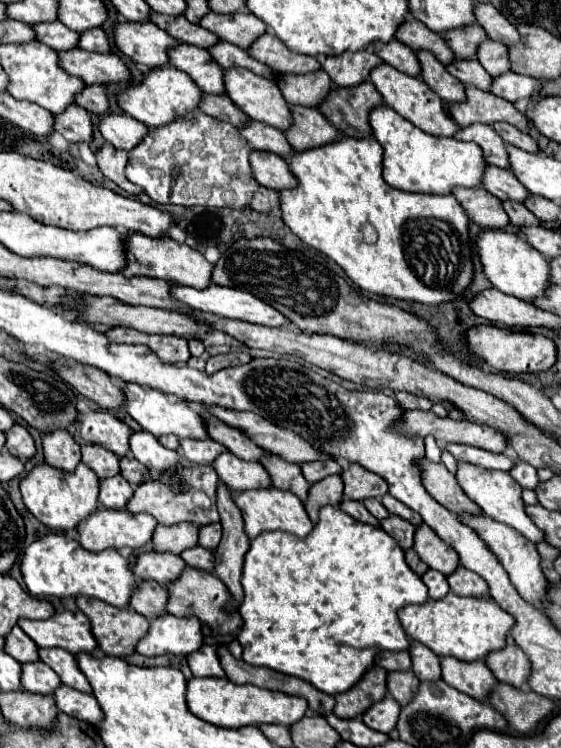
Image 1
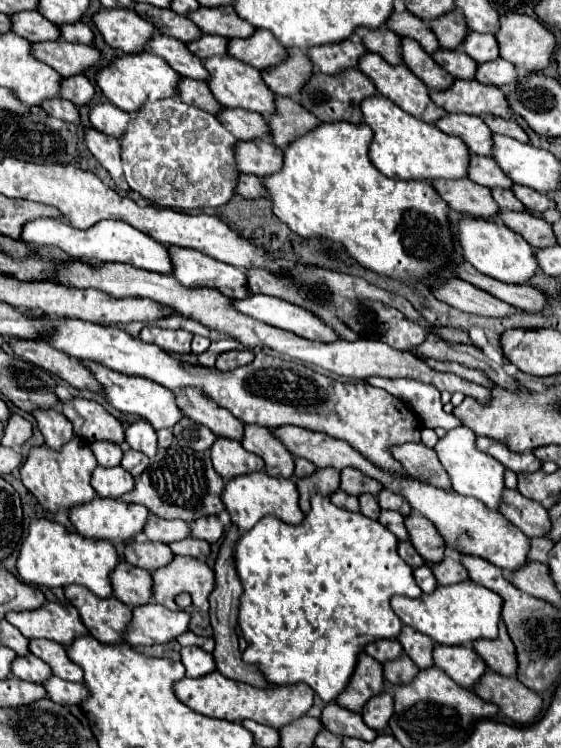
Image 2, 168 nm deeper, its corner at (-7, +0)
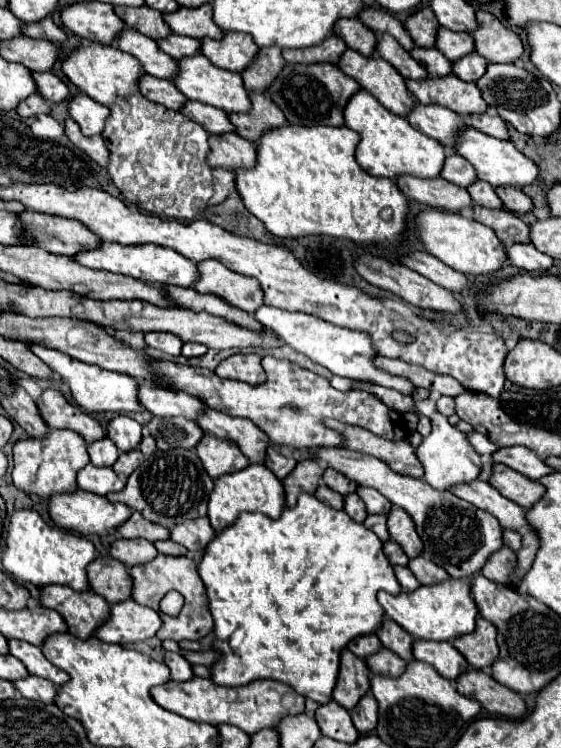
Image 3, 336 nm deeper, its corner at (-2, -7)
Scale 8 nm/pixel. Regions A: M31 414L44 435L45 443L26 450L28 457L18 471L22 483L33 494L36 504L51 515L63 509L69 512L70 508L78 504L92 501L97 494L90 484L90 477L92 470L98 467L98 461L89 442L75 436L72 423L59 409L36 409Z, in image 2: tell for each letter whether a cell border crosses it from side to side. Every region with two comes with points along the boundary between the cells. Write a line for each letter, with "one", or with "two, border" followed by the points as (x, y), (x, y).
A: two, border (74, 434), (57, 449), (44, 443)

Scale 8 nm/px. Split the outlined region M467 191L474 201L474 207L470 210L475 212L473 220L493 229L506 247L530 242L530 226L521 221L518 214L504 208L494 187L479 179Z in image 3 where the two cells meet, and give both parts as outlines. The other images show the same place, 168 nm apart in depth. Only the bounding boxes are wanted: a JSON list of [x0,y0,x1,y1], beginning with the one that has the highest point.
[[467,179,504,209],[470,204,530,247]]

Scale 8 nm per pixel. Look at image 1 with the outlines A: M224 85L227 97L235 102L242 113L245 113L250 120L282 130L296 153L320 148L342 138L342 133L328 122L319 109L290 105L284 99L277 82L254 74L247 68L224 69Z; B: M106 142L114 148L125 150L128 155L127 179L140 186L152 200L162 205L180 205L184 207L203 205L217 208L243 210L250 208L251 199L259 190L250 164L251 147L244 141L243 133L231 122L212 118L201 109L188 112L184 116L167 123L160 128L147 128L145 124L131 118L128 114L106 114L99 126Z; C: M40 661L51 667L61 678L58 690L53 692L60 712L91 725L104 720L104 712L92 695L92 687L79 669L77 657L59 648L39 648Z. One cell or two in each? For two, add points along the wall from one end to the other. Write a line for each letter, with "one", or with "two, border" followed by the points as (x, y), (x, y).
A: two, border (290, 105), (291, 124), (286, 129), (286, 132)
B: two, border (150, 129), (139, 141), (129, 153)
C: two, border (62, 683), (77, 689), (91, 694)

